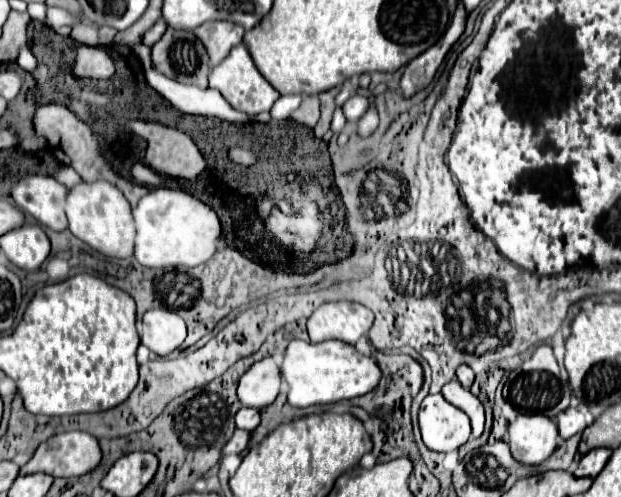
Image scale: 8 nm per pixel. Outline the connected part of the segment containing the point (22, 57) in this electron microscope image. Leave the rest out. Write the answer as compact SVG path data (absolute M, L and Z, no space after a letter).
M25 46L25 48L21 50L21 54L19 54L19 58L17 58L17 64L19 64L23 70L27 70L27 72L33 72L33 70L35 70L35 56L31 54L29 46Z

